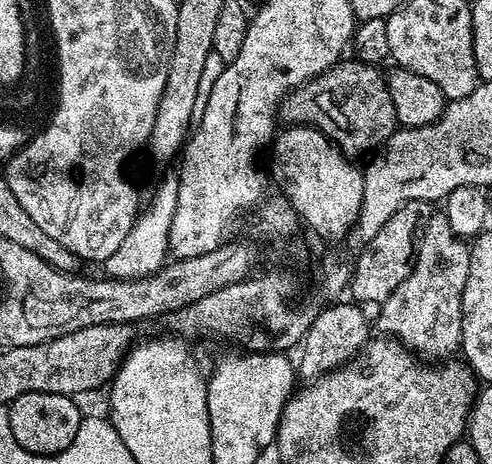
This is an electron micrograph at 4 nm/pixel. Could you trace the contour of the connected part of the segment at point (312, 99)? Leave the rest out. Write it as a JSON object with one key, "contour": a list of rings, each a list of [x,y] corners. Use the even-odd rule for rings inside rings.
{"contour":[[[343,58],[329,70],[297,87],[278,103],[278,119],[284,125],[312,125],[323,131],[349,158],[363,154],[377,146],[382,147],[398,127],[395,106],[391,100],[388,81],[376,65],[354,58]]]}

